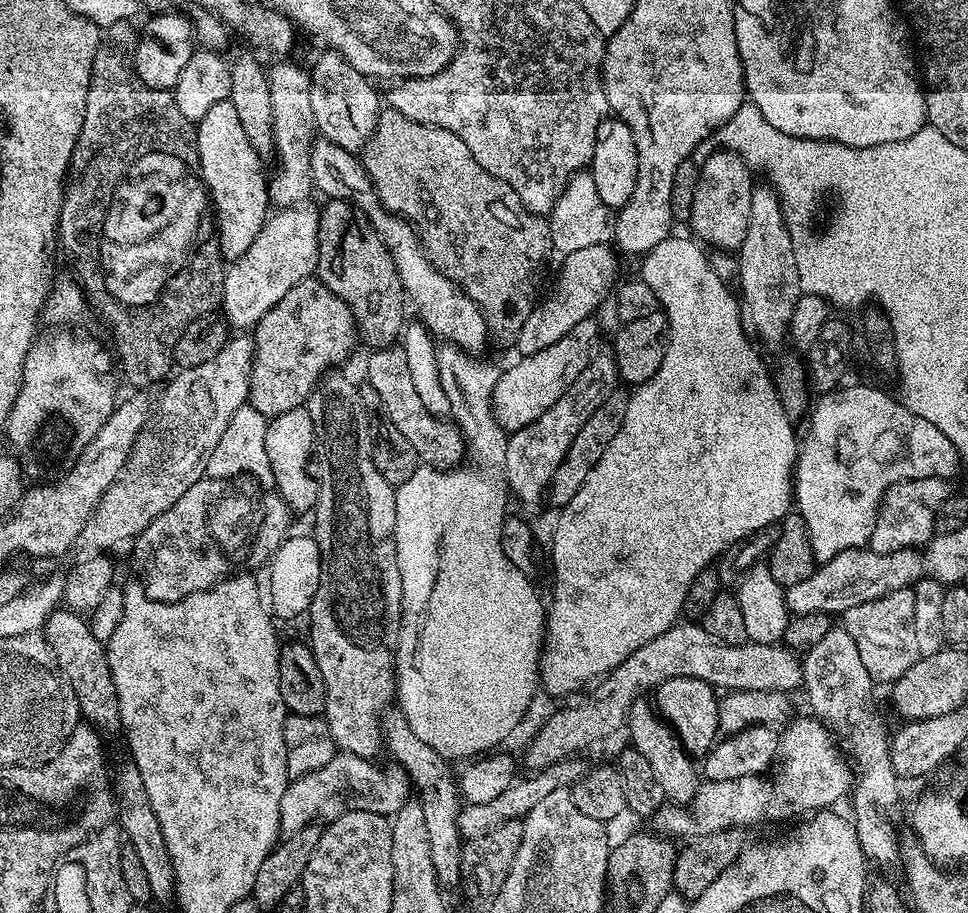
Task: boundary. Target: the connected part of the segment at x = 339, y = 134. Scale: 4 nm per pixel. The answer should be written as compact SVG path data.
M324 50L310 64L310 110L315 131L334 146L342 146L347 152L359 153L376 129L382 111L382 96L376 93L377 85L363 76L340 53Z

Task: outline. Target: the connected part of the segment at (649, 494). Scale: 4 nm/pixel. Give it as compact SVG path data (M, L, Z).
M668 236L658 242L658 246L644 253L639 261L639 279L644 280L650 290L654 290L657 305L668 319L662 366L658 374L654 374L654 378L644 384L635 385L634 391L628 397L626 418L622 418L622 430L614 434L614 442L606 446L602 458L598 458L598 466L594 466L594 470L586 474L586 482L578 486L578 494L574 494L574 498L570 498L570 502L566 502L559 509L560 517L557 518L556 529L552 532L552 601L549 599L546 604L538 677L539 687L543 691L545 688L552 696L571 697L579 693L585 686L591 685L597 678L603 677L618 667L623 660L630 658L630 654L634 654L638 646L646 646L650 638L658 638L658 634L670 630L672 625L681 619L690 582L694 582L694 578L698 578L704 568L709 567L730 545L746 539L747 536L753 536L767 524L779 524L794 508L792 482L796 470L798 432L792 429L793 421L782 406L780 395L776 393L773 373L764 365L763 358L756 353L755 346L748 341L748 336L744 333L746 320L742 315L742 304L737 293L733 289L732 293L724 285L727 284L725 277L712 269L712 260L707 256L709 253L695 239L685 236Z

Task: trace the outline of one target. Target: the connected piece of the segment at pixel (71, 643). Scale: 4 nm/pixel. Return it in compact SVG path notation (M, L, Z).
M57 610L50 614L42 629L42 635L48 641L60 672L74 690L81 717L104 734L114 731L115 728L119 729L120 703L108 669L106 648L92 633L91 623L71 610Z

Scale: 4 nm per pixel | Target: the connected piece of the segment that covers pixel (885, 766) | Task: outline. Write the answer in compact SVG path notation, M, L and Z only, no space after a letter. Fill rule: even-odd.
M843 626L829 627L827 634L822 637L822 642L814 645L809 652L803 653L802 667L804 670L802 692L808 695L808 704L813 708L809 709L823 720L837 737L842 738L843 751L856 771L850 793L850 801L852 800L850 819L856 825L858 842L862 846L864 855L871 863L872 860L876 864L892 864L895 860L897 863L902 856L902 839L900 840L899 834L896 833L896 823L900 820L902 780L892 769L892 758L889 752L890 732L889 729L884 729L884 724L880 721L875 706L872 705L874 681L866 670L866 665L862 663L858 646L854 646L854 638L850 638L850 634Z

